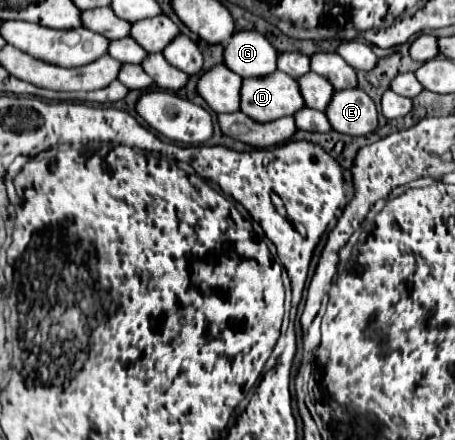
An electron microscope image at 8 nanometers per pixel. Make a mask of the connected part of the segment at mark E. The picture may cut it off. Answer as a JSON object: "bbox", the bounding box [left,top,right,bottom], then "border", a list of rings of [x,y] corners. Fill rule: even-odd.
{"bbox":[325,89,377,135],"border":[[[361,89],[335,91],[325,115],[331,127],[345,135],[369,135],[377,129],[377,107]]]}

